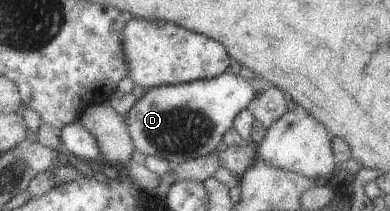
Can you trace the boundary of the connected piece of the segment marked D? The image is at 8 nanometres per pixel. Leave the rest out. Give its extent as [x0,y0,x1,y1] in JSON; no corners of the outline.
[126,73,260,167]

